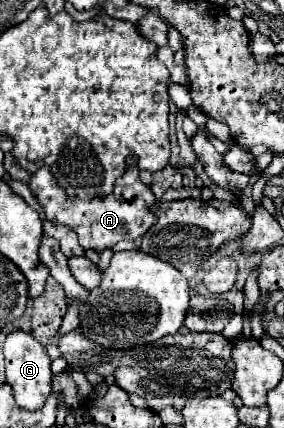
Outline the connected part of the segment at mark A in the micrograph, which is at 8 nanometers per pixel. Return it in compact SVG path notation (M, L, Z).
M136 165L126 167L124 175L120 177L120 181L116 181L114 191L110 195L92 197L90 201L66 195L66 191L58 185L48 167L40 167L36 173L32 173L28 185L38 205L46 213L46 219L54 225L64 225L72 229L78 235L78 241L84 249L96 249L100 253L122 239L134 241L138 237L144 237L144 233L148 233L148 229L156 223L156 213L152 211L152 205L156 205L156 197L140 181Z

